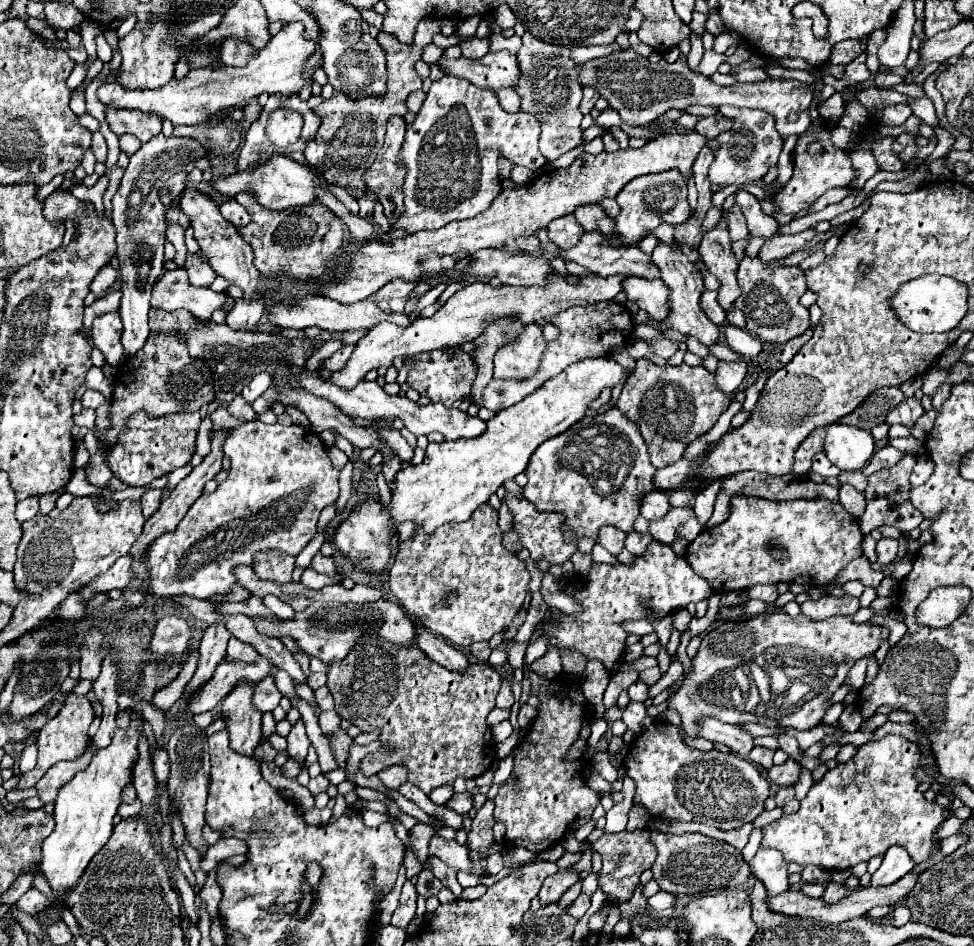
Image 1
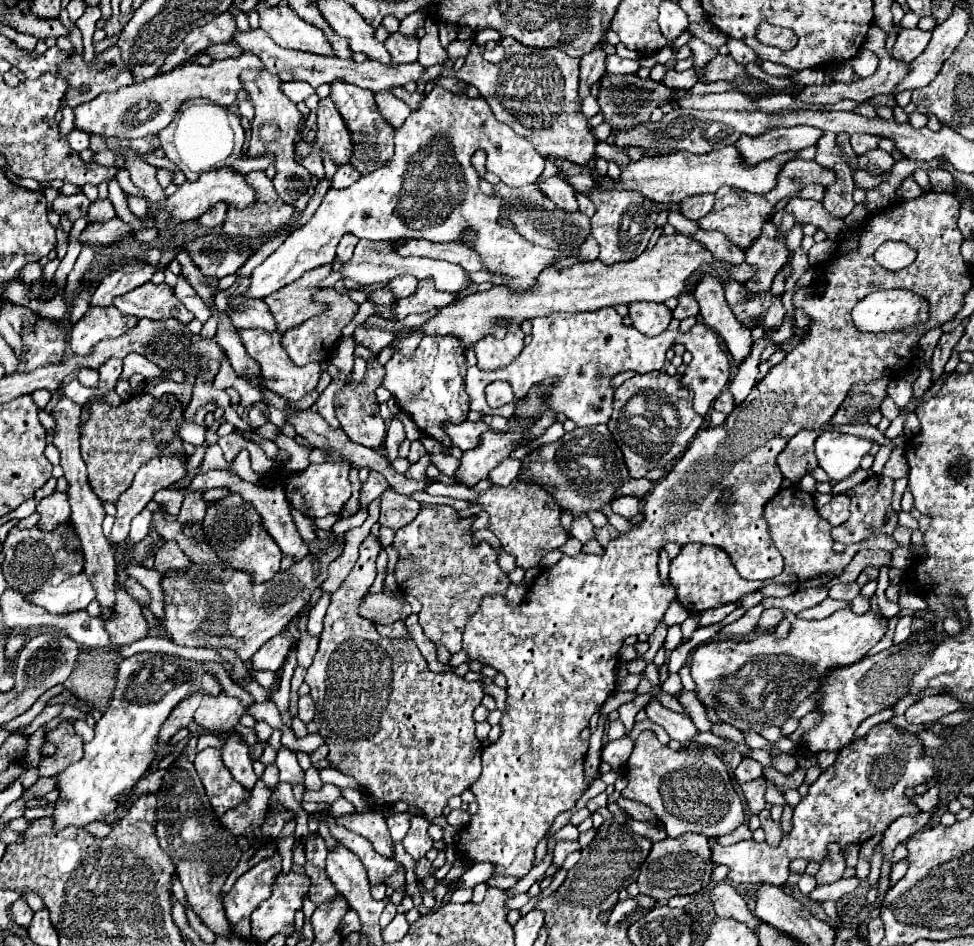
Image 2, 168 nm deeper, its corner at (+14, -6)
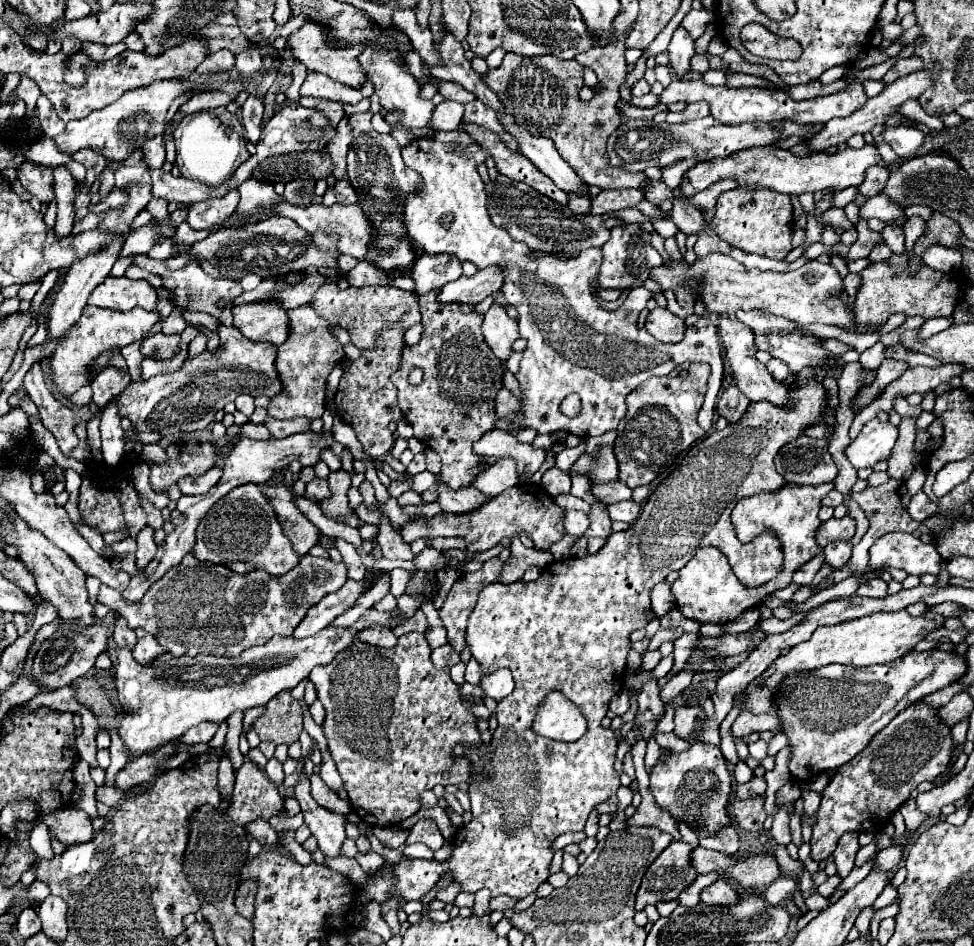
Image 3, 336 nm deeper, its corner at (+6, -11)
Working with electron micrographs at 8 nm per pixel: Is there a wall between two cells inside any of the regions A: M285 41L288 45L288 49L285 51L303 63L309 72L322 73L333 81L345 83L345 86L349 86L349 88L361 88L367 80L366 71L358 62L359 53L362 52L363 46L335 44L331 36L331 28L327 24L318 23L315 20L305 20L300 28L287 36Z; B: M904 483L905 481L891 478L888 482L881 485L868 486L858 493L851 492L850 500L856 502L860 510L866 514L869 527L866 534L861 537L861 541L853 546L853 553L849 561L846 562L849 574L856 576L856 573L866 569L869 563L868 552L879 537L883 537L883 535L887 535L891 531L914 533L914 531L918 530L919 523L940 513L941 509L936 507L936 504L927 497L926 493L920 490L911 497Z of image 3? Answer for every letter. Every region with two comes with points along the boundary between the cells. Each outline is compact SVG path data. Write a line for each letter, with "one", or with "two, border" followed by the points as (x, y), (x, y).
A: one
B: two, border (911, 497), (907, 503), (907, 512), (918, 523)

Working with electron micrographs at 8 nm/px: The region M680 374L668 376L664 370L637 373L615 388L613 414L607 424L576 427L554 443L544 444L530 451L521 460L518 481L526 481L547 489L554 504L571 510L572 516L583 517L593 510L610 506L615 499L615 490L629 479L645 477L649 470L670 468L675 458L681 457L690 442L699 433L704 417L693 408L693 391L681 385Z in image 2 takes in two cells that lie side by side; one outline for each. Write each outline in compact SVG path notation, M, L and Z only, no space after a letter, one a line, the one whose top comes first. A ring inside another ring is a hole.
M664 370L637 373L615 388L613 414L607 423L624 457L630 479L645 477L649 470L670 468L699 433L704 417L693 408L693 391L681 385L680 374L668 376Z
M607 424L576 427L554 443L530 451L521 460L518 481L547 489L554 504L571 510L572 516L583 517L593 510L610 506L615 490L630 479L628 469Z

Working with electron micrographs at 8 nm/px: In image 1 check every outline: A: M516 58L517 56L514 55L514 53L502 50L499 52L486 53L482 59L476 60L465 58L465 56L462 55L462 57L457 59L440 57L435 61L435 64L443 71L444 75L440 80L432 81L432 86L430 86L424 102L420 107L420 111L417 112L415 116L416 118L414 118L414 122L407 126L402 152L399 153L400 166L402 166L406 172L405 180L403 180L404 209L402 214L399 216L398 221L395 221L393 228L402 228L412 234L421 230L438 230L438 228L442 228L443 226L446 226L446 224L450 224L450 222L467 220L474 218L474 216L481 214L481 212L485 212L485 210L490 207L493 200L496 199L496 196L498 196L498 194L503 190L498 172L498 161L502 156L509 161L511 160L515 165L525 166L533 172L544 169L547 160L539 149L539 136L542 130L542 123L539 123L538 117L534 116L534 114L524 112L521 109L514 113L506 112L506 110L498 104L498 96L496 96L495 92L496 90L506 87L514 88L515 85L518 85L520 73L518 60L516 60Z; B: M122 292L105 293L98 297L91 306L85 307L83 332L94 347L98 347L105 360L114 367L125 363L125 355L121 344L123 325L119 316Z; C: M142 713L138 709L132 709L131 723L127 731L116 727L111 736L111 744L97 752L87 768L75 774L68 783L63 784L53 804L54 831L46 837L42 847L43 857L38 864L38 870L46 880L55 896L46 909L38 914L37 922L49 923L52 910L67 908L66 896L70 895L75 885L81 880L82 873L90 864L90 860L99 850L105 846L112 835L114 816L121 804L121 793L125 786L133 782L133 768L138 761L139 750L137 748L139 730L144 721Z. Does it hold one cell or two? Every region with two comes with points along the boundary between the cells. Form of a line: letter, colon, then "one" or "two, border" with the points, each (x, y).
A: two, border (444, 73), (448, 72), (465, 78), (471, 83), (480, 87), (489, 87), (494, 91)
B: two, border (118, 311), (107, 311), (98, 315), (90, 325), (90, 339)
C: one

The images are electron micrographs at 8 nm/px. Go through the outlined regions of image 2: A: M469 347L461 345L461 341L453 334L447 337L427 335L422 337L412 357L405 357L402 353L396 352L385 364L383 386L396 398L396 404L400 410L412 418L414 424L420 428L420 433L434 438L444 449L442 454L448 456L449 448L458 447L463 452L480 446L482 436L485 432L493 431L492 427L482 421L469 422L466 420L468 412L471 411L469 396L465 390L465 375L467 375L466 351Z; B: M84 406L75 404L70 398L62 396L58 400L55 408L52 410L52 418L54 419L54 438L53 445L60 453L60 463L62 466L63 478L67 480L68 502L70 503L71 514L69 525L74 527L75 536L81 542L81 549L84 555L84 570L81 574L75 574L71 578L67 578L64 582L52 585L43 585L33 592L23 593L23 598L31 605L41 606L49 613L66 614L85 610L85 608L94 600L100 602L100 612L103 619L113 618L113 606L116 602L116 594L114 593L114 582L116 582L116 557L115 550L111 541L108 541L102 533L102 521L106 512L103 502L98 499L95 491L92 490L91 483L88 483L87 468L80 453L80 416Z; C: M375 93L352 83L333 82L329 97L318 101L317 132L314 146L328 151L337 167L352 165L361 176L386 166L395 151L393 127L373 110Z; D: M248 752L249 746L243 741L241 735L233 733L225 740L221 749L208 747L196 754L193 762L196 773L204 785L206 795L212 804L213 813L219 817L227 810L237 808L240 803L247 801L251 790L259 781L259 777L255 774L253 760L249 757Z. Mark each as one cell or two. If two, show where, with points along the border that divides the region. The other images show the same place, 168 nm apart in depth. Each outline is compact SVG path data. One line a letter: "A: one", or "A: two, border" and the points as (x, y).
A: two, border (465, 420), (460, 423), (447, 422), (443, 426), (446, 435), (453, 445)
B: two, border (82, 573), (90, 580), (94, 588), (95, 597)
C: two, border (329, 97), (350, 134), (352, 152), (349, 163)
D: two, border (221, 749), (220, 756), (229, 773), (250, 791)

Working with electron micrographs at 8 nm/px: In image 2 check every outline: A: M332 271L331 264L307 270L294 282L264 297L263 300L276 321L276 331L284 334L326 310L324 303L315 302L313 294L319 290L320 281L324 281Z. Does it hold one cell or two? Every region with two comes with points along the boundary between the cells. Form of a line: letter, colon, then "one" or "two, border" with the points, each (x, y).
A: one

